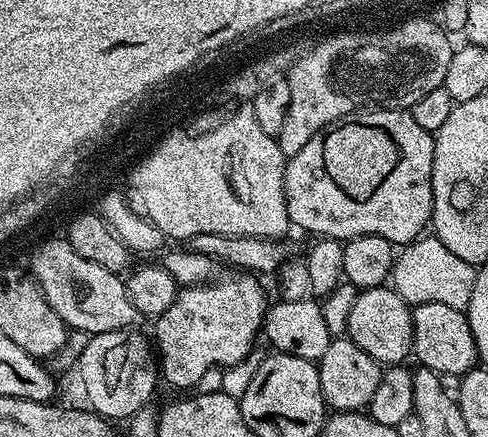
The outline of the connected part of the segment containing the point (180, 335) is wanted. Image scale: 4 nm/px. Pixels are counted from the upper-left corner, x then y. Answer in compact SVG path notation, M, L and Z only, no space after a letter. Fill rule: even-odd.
M232 270L229 276L224 276L221 278L213 278L209 280L207 283L196 284L192 287L181 287L179 291L176 293L176 297L174 298L174 302L170 306L170 310L166 310L166 314L162 314L161 316L155 317L154 324L156 324L156 340L154 336L154 348L158 353L158 368L162 373L162 380L169 384L172 388L191 388L188 390L195 389L199 380L202 378L204 374L206 374L206 370L210 370L211 368L221 368L223 370L235 366L236 363L242 362L245 358L247 358L249 352L253 351L254 345L252 344L258 337L261 335L262 329L264 327L264 313L268 311L270 307L270 300L267 300L264 297L264 288L259 284L257 277L255 275L249 274L244 270Z

